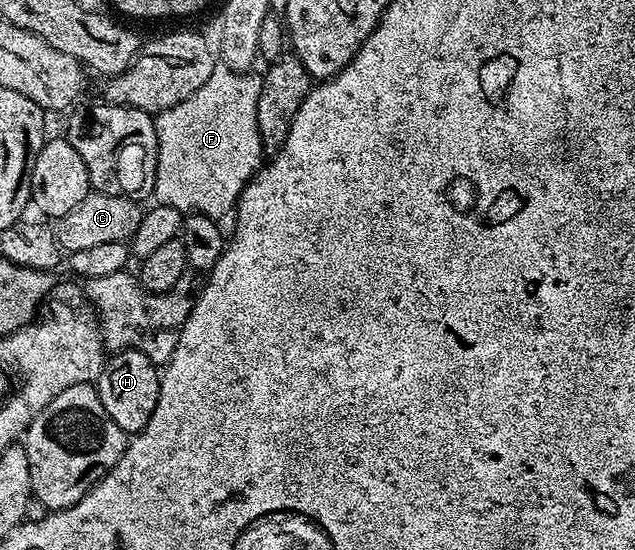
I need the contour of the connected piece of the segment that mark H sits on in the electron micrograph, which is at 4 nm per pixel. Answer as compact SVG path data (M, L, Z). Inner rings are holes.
M119 350L108 355L95 385L99 400L103 400L103 408L107 408L107 416L123 428L125 435L132 436L144 428L147 420L151 420L151 412L155 412L155 404L159 400L160 383L158 363L138 350Z

